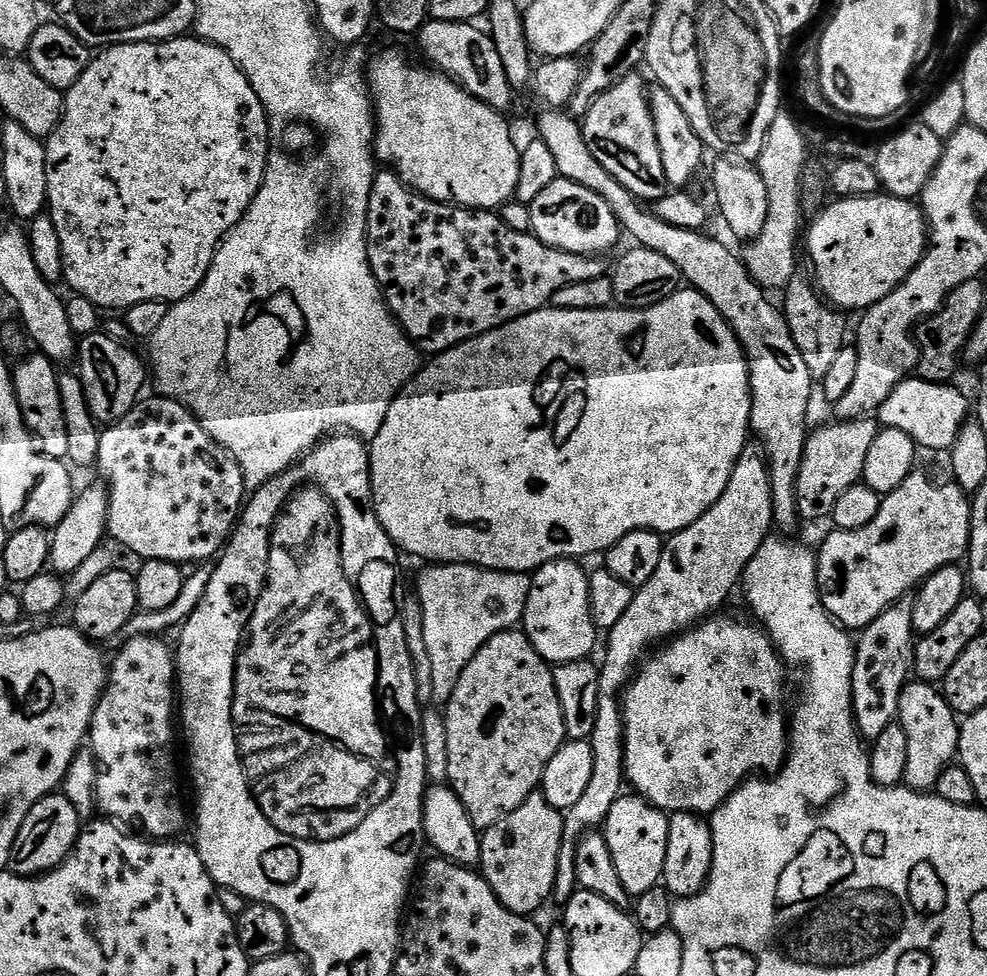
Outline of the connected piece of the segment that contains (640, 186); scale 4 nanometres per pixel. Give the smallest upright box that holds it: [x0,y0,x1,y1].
[582,74,669,202]

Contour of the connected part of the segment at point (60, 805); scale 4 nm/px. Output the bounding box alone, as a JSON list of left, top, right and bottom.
[11,794,82,876]

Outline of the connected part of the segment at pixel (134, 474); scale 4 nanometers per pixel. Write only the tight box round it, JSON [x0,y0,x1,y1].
[97,399,246,566]

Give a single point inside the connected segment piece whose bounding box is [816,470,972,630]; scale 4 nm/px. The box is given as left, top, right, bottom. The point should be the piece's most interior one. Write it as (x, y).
(921, 527)

